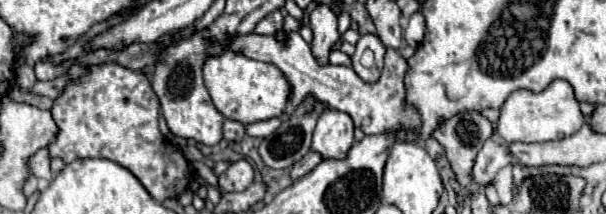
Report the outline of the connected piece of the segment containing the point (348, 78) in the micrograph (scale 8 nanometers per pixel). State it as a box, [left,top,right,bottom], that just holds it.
[229,32,419,134]

